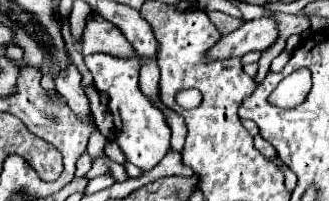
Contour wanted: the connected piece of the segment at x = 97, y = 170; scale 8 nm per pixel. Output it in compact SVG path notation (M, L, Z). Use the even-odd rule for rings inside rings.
M97 157L97 159L93 159L93 165L91 165L89 173L87 173L87 179L99 177L99 175L111 175L115 181L125 181L123 165L117 165L115 161L105 159L105 157Z

